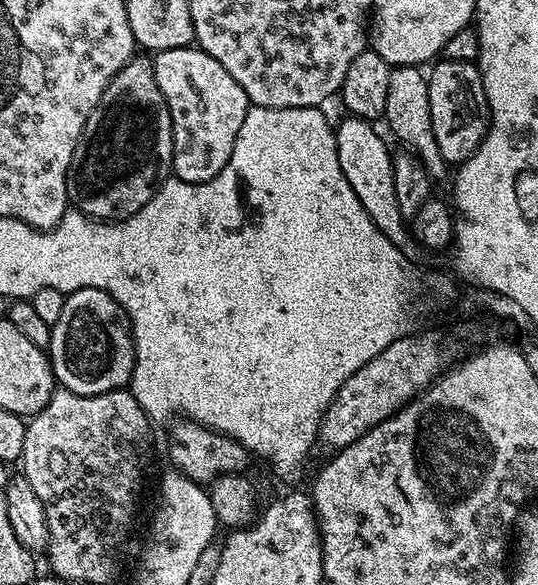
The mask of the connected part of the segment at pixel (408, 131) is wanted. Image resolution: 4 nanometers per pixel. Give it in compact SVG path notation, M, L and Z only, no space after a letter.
M391 66L384 123L390 126L391 133L402 142L401 146L424 165L431 180L438 181L445 177L448 164L444 161L440 145L436 145L436 137L432 133L432 109L428 109L428 78L421 66Z

